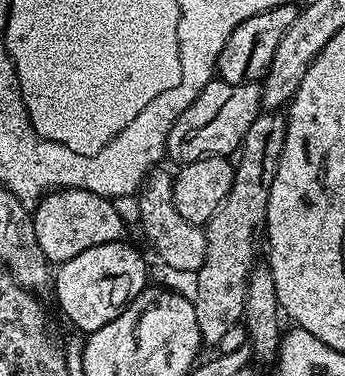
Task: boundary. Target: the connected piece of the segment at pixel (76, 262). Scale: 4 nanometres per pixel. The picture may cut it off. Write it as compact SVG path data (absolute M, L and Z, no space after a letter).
M128 241L108 242L99 244L95 248L87 248L87 252L79 252L71 260L60 263L55 270L55 286L57 282L57 302L65 313L65 318L77 330L85 330L86 335L94 334L103 324L111 324L121 315L121 311L134 302L141 291L147 286L147 266L145 258L133 246L128 246Z

